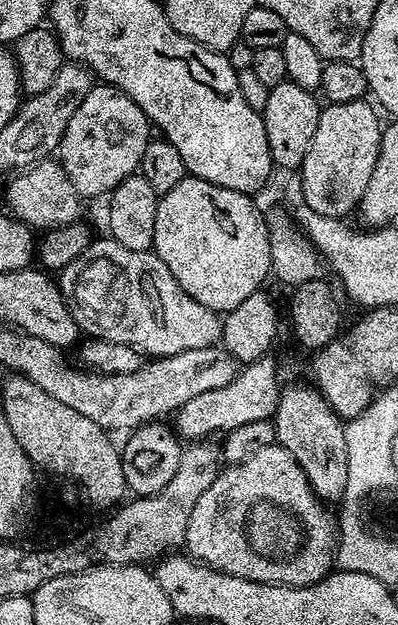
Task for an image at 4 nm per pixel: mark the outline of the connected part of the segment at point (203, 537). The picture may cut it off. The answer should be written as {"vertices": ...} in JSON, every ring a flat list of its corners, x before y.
{"vertices":[[275,442,267,448,257,450,256,454,252,454,252,458,248,458,243,464,232,464,219,471,216,482,212,482,212,486,208,486,208,490,204,490,204,494,200,494,200,502,196,502,196,507,192,509,192,518,188,518,184,548,195,561,229,576,248,578,255,580,258,584,285,584,287,588,307,588,308,585,317,584,319,580,330,575,336,564,336,553,340,543,340,524,335,513,333,516,326,508,329,507,318,499,309,480,306,479,304,470,296,462,296,458,292,458,292,454,288,454,288,450,284,450]]}

